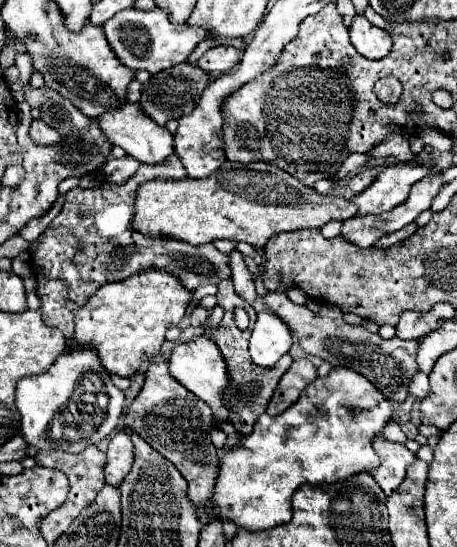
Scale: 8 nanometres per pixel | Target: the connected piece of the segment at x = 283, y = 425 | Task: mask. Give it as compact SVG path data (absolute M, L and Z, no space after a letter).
M333 367L327 377L317 377L305 389L301 399L283 415L269 417L263 413L257 419L253 433L243 437L233 449L225 453L213 495L215 513L219 519L231 519L249 531L261 531L279 523L287 523L287 519L291 519L291 495L301 485L329 485L375 469L379 465L379 455L375 455L371 443L375 441L375 435L381 435L383 427L387 427L391 421L391 401L375 385L371 385L369 379L353 369Z

